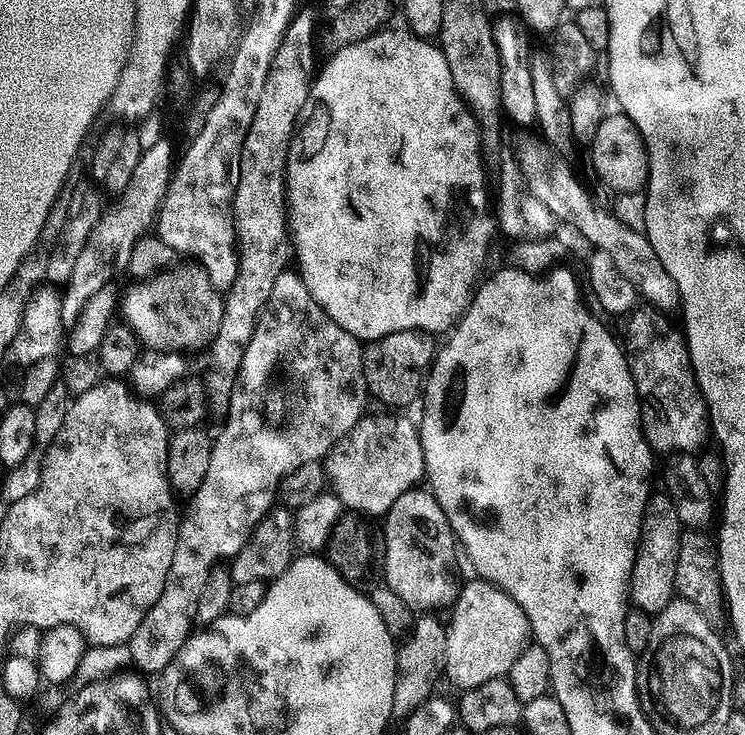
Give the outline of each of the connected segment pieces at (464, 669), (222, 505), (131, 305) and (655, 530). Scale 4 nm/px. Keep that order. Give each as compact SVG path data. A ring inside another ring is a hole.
M472 578L469 584L461 587L451 612L452 621L446 624L444 670L447 679L452 679L457 689L463 690L507 677L511 666L530 644L532 636L526 614L512 593L495 588L487 579Z
M285 270L282 274L278 274L278 282L274 282L274 290L270 290L270 298L260 312L256 329L250 338L250 346L246 346L246 354L242 358L242 366L240 367L238 391L231 397L230 407L226 413L226 419L223 421L223 423L225 422L224 429L221 430L220 437L217 435L213 439L210 467L206 469L206 478L202 482L202 486L198 486L196 493L187 501L188 509L185 512L183 509L180 516L178 542L174 546L174 562L170 562L170 574L166 574L166 586L158 594L158 602L154 602L154 606L150 606L146 618L142 618L142 622L138 622L138 630L134 630L134 634L126 645L126 651L132 655L133 662L141 668L137 668L141 673L149 674L148 672L153 672L153 674L159 674L163 672L164 667L176 657L178 650L182 650L182 646L188 641L189 635L193 631L198 598L202 598L202 589L206 587L206 578L210 578L213 567L223 561L220 559L224 555L227 557L229 554L242 550L242 546L250 538L250 534L256 529L260 519L267 512L272 511L277 503L280 484L286 478L286 474L298 470L298 466L302 466L311 460L323 461L329 450L366 415L369 399L370 393L366 386L366 374L364 373L364 348L361 341L355 340L350 334L346 334L346 330L342 330L342 326L338 326L338 322L334 322L324 313L322 306L318 306L318 302L314 302L310 290L306 290L299 274L292 270Z
M191 263L137 279L125 290L124 297L119 297L119 315L124 315L121 316L123 323L145 349L189 354L199 348L207 349L218 334L222 326L224 296L221 289L210 282L210 274L203 264Z
M667 494L653 495L644 513L640 545L636 548L636 561L632 571L630 600L635 607L649 614L655 614L677 595L676 559L680 553L681 539L682 525L676 507L672 505L672 497Z

